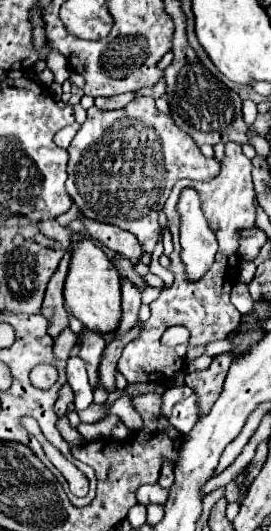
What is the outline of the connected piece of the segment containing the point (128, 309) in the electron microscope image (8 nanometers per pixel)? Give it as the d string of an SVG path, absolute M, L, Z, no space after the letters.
M124 280L122 282L122 318L114 336L124 336L134 328L134 324L138 322L138 310L140 310L140 292L130 280Z

